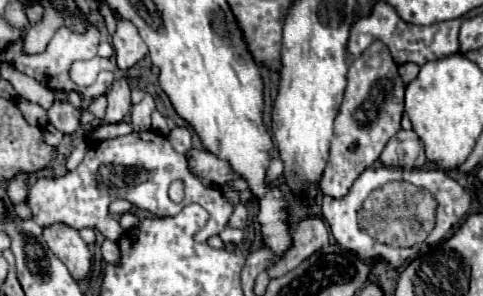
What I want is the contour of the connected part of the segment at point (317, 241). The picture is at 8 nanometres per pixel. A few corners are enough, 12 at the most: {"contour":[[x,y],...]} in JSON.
{"contour":[[304,217],[294,245],[268,269],[280,277],[328,243],[322,217]]}

